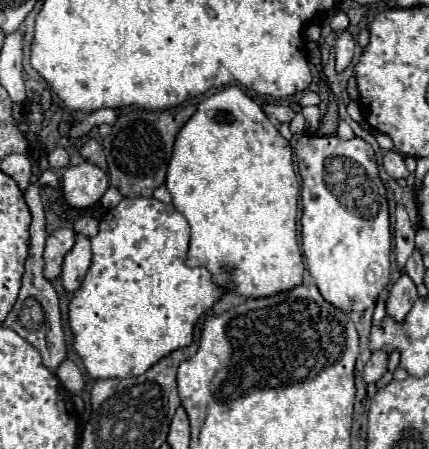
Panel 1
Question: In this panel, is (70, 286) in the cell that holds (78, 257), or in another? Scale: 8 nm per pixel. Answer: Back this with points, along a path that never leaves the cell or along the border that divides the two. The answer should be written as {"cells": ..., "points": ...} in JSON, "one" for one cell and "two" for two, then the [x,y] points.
{"cells":"one","points":[[69,281]]}

